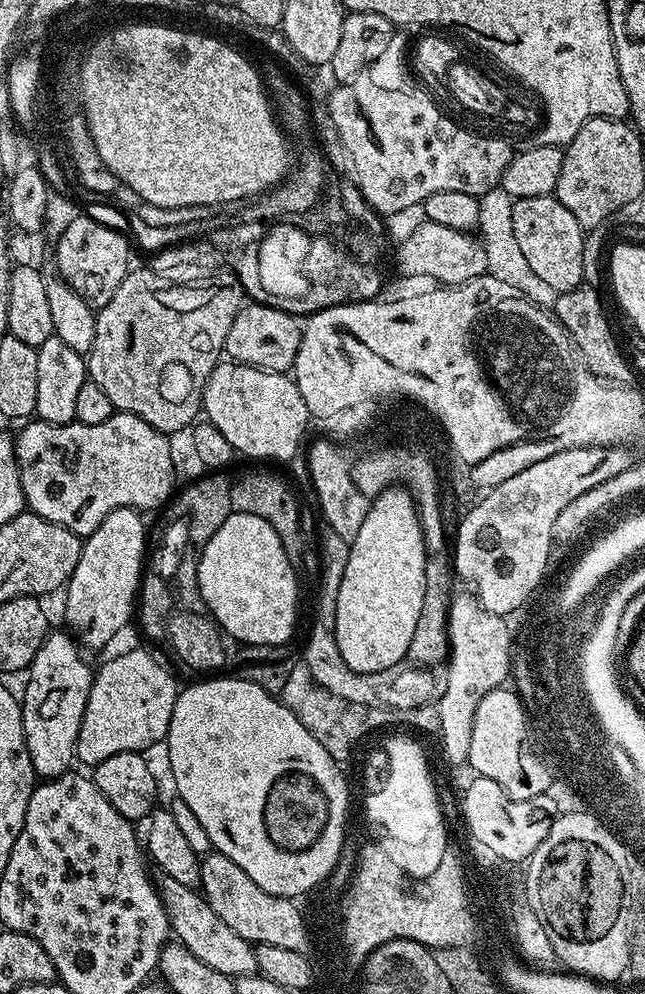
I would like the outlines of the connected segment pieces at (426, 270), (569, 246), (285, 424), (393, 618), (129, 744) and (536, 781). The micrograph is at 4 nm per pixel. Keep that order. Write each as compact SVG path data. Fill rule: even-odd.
M424 224L418 226L414 234L405 241L397 243L396 249L396 268L404 276L429 276L432 282L440 286L449 284L461 284L470 278L478 278L487 273L487 254L484 245L475 235L458 230L450 230L450 226L438 226L437 224Z
M555 195L516 200L513 206L514 235L527 264L558 293L581 287L584 280L584 236L586 229L556 200Z
M221 362L210 374L204 387L202 412L207 423L226 434L233 453L271 462L290 459L301 451L300 443L310 421L306 402L291 375L235 362Z
M388 492L388 496L375 498L369 506L369 513L366 514L365 521L358 530L358 536L351 541L349 550L349 562L346 564L346 570L342 575L342 582L338 588L338 600L336 610L336 640L338 650L341 651L342 658L345 659L346 666L350 670L362 675L374 674L376 671L392 670L401 663L399 661L403 656L408 656L410 649L404 644L404 496L414 498L410 492Z
M132 648L121 656L105 662L92 677L90 698L86 702L86 714L82 718L82 726L78 730L75 759L89 766L101 764L115 752L139 752L144 748L165 739L170 726L170 718L174 714L174 706L178 695L176 680L147 652L144 648Z
M501 686L487 692L474 714L474 730L470 734L470 754L467 767L476 771L477 777L493 780L515 800L529 800L545 795L554 781L548 764L538 755L524 756L528 744L528 720L524 702L511 687Z

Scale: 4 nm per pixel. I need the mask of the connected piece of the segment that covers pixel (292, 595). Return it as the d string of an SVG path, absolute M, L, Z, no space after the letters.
M234 512L214 530L202 550L198 586L220 627L243 644L283 646L296 628L296 572L266 518Z

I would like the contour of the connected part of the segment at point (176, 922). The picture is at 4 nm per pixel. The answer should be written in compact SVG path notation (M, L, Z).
M165 875L159 879L158 887L173 935L202 963L231 978L253 975L258 970L255 947L231 930L199 891Z

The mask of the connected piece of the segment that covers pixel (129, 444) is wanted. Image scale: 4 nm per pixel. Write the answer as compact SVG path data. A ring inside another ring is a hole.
M113 411L112 416L106 418L106 422L98 422L98 426L75 422L51 424L39 418L23 426L25 428L15 433L14 439L27 511L46 518L46 522L66 526L66 530L75 536L86 538L94 534L102 518L119 508L163 509L177 487L176 460L172 457L172 444L168 441L171 439L165 433L154 430L150 422L129 412Z

